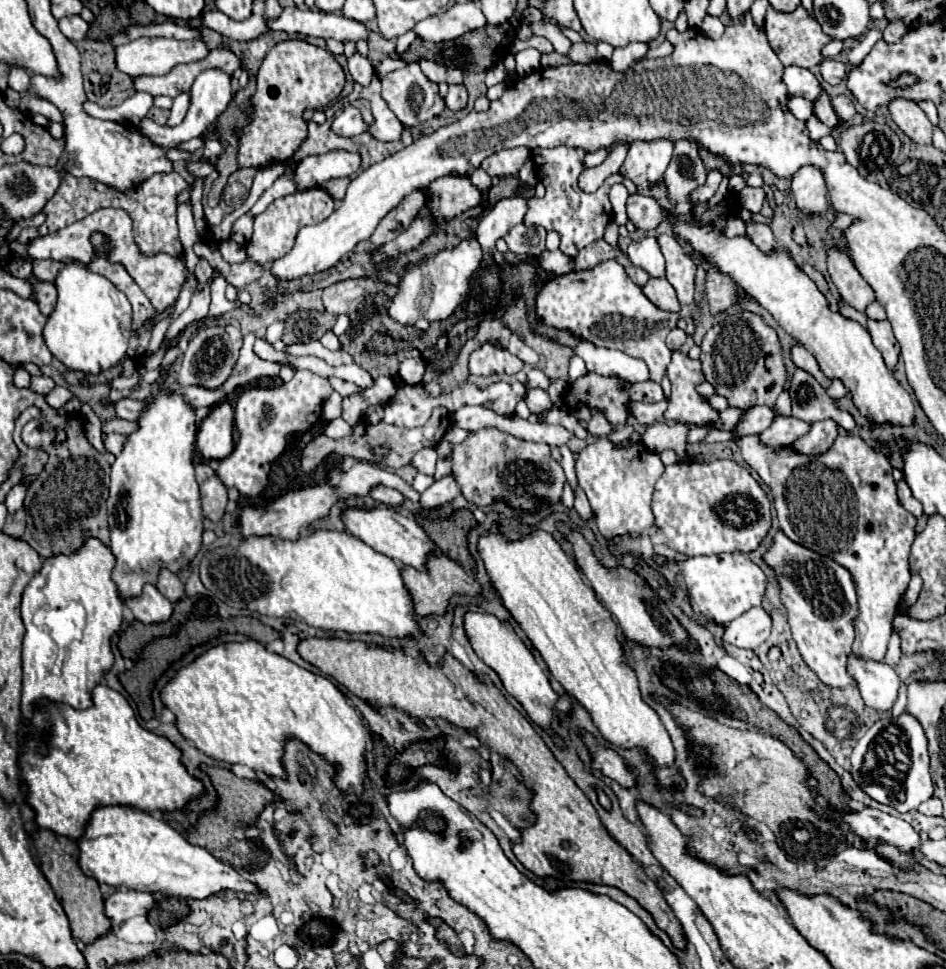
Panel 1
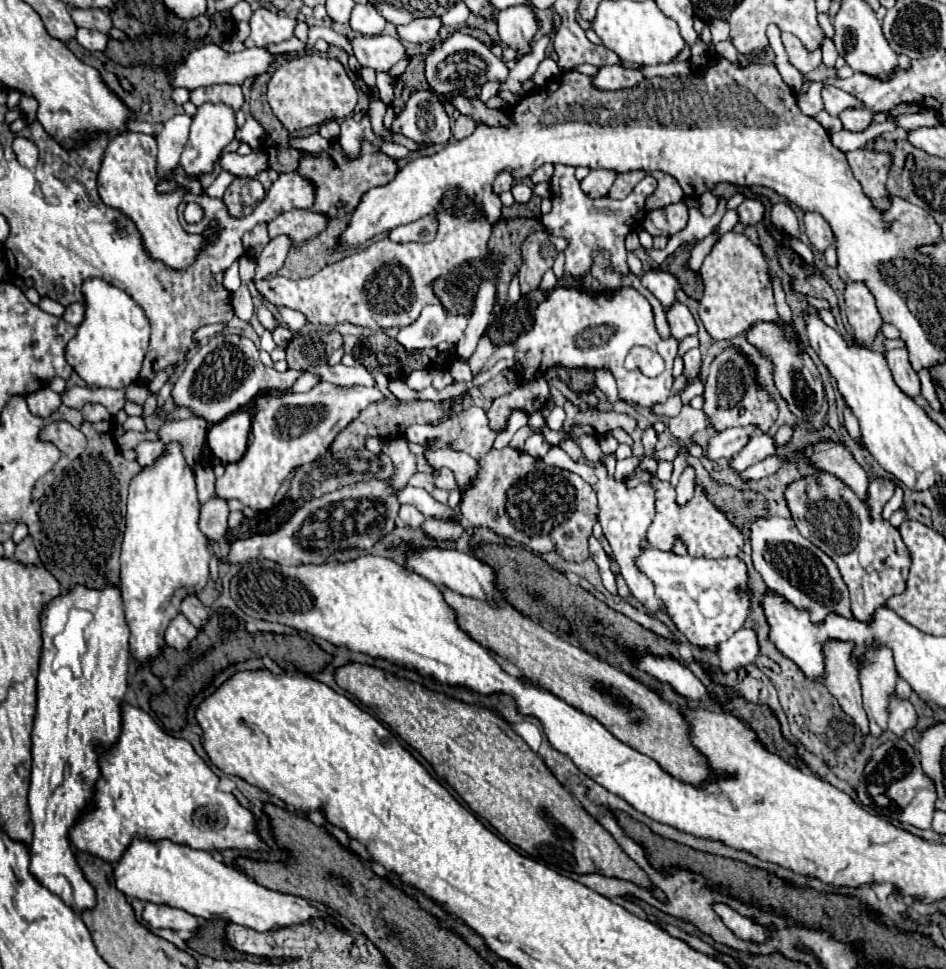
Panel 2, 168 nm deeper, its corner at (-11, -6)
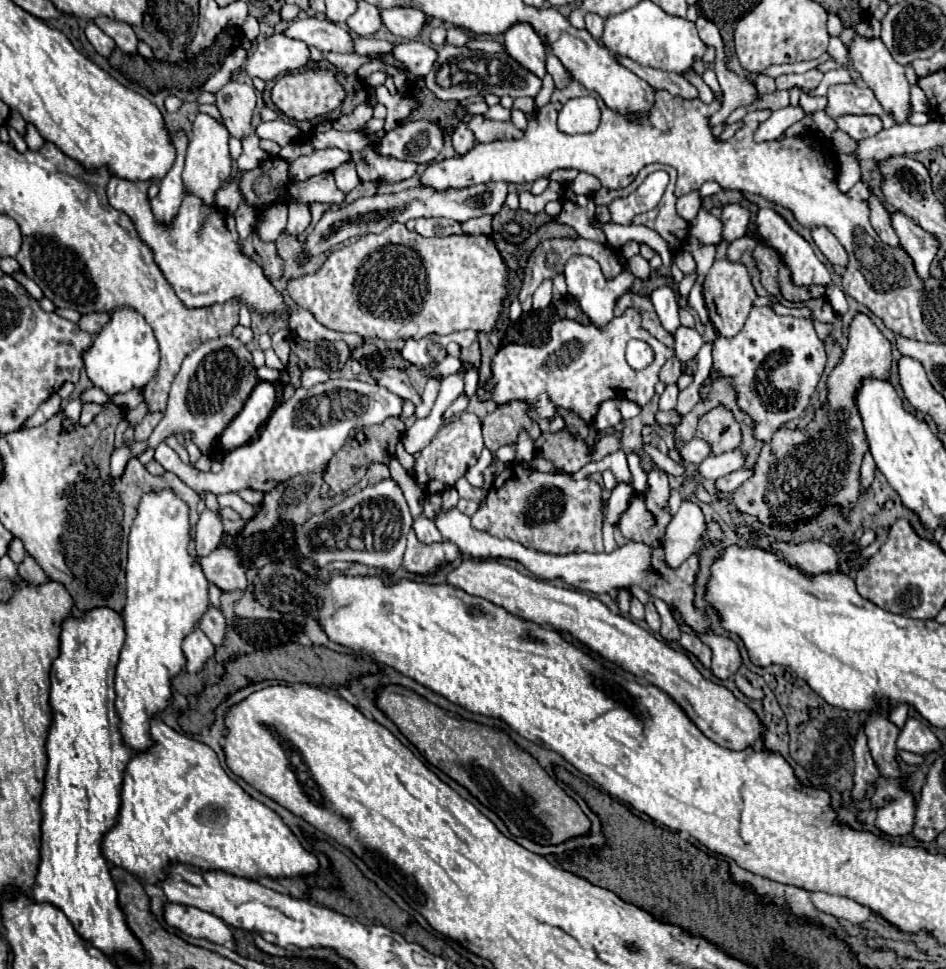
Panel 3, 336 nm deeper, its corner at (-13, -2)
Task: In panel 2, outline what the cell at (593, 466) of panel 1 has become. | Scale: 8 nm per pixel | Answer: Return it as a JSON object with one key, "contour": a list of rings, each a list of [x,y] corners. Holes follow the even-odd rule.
{"contour":[[[553,446],[547,456],[543,458],[545,464],[549,466],[557,466],[557,468],[565,468],[569,472],[579,474],[585,482],[591,484],[591,488],[597,494],[599,500],[599,522],[603,526],[603,534],[609,540],[613,552],[615,552],[615,560],[621,568],[621,574],[629,586],[629,590],[633,592],[633,596],[649,610],[649,612],[657,612],[659,604],[655,598],[655,588],[653,582],[637,568],[637,558],[643,552],[643,542],[647,536],[647,528],[651,526],[653,518],[655,518],[655,488],[651,482],[643,482],[635,488],[629,488],[625,482],[617,482],[615,476],[611,476],[605,468],[603,462],[597,462],[593,466],[589,466],[587,462],[581,460],[573,460],[565,450],[561,450],[559,446]]]}

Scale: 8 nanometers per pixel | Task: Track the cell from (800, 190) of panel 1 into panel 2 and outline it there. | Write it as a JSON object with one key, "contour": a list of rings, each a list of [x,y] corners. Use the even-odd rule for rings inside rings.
{"contour":[[[805,212],[803,222],[805,222],[805,232],[809,236],[809,242],[819,252],[823,252],[829,244],[833,244],[835,236],[831,232],[831,226],[829,226],[829,222],[819,212]]]}

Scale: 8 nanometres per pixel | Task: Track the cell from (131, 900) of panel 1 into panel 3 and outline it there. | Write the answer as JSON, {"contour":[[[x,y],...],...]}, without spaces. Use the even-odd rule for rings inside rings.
{"contour":[[[165,904],[165,922],[173,928],[179,928],[181,932],[193,936],[193,938],[205,938],[213,944],[231,944],[233,942],[233,930],[227,926],[221,918],[183,904]]]}

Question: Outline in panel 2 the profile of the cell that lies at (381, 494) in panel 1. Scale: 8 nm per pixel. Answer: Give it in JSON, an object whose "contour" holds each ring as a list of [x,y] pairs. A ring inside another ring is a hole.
{"contour":[[[401,504],[399,506],[399,518],[411,528],[421,528],[423,522],[425,522],[425,516],[417,508],[413,508],[411,504]]]}

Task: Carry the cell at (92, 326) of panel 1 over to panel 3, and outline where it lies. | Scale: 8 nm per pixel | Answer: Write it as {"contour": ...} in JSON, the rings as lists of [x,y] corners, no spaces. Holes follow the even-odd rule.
{"contour":[[[123,308],[121,312],[117,310],[111,314],[111,322],[95,336],[91,350],[83,354],[83,360],[89,380],[111,398],[135,388],[143,390],[157,376],[159,348],[155,334],[143,316],[131,312],[131,308]]]}

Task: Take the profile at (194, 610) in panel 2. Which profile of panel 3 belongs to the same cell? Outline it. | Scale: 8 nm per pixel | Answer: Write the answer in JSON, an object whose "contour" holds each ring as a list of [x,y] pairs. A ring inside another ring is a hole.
{"contour":[[[211,608],[203,614],[203,620],[199,622],[199,628],[207,634],[207,638],[215,644],[215,646],[221,646],[223,640],[225,640],[225,632],[227,632],[227,622],[225,622],[225,616]]]}

